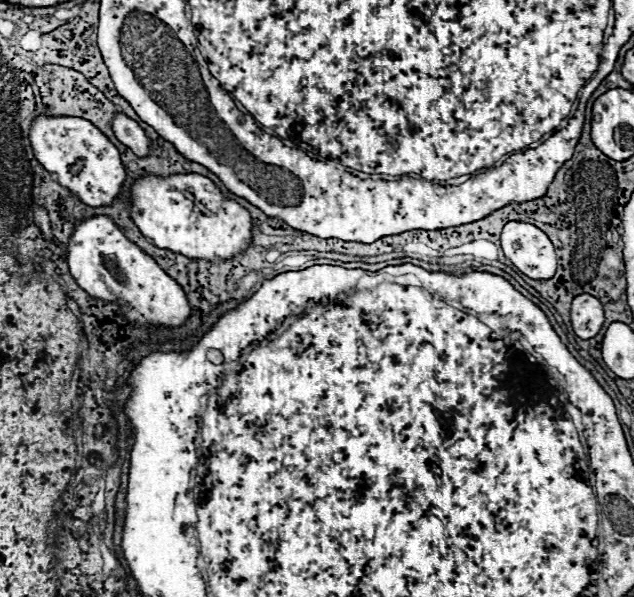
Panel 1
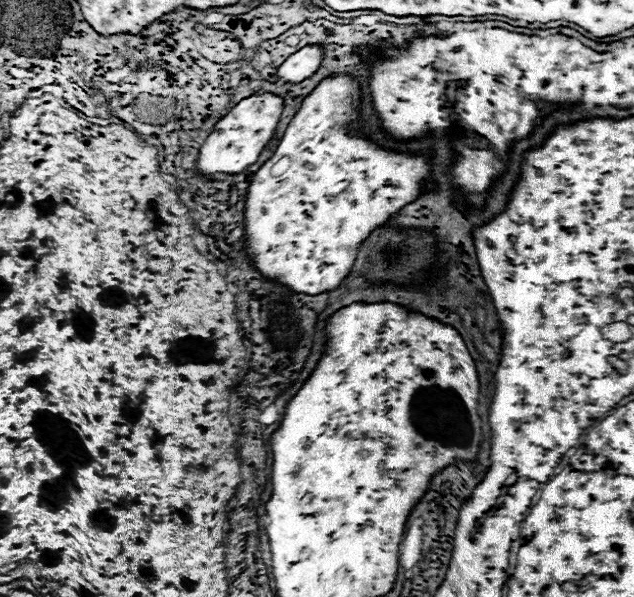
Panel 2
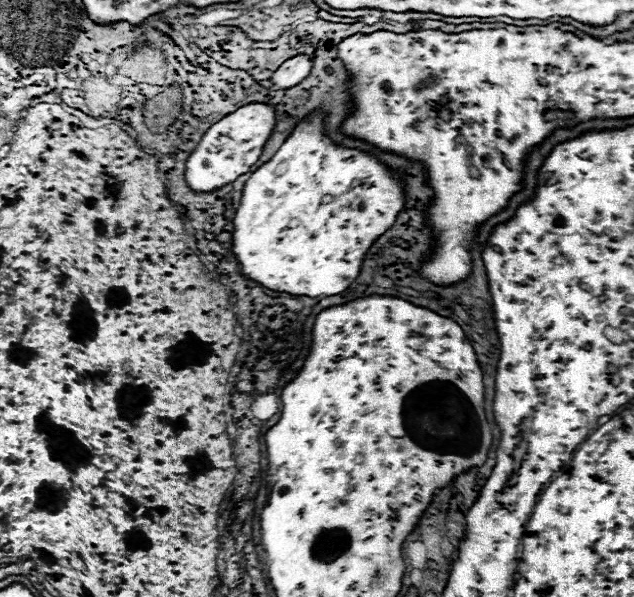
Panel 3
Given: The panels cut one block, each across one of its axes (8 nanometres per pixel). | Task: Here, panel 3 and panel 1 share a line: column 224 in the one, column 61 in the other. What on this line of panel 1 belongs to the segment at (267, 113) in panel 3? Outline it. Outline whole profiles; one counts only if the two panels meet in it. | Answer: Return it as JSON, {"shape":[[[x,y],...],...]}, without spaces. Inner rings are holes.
{"shape":[[[36,116],[28,132],[36,160],[44,170],[58,174],[58,182],[72,190],[84,204],[112,204],[120,194],[126,170],[116,146],[92,122],[76,116]]]}

